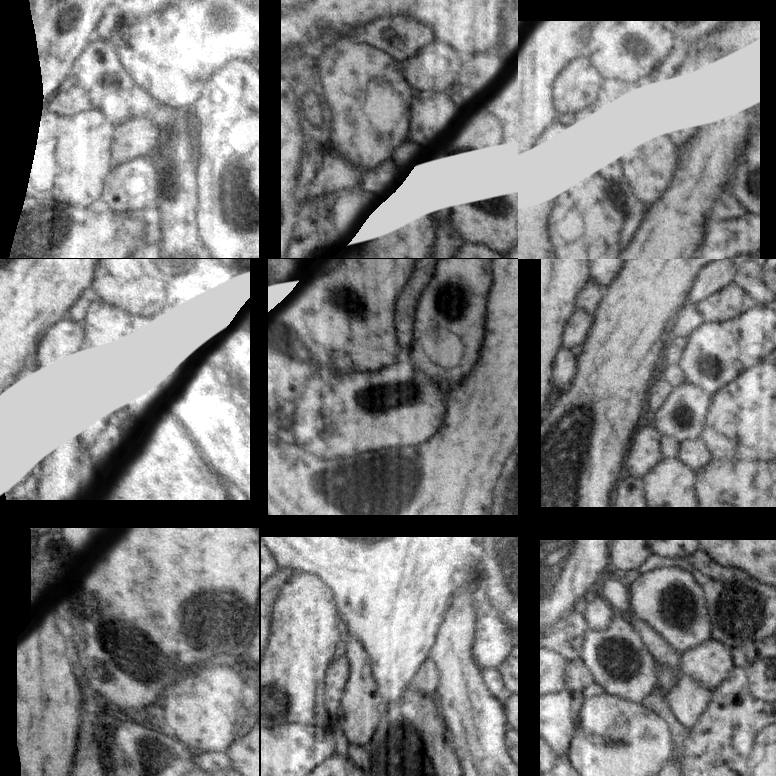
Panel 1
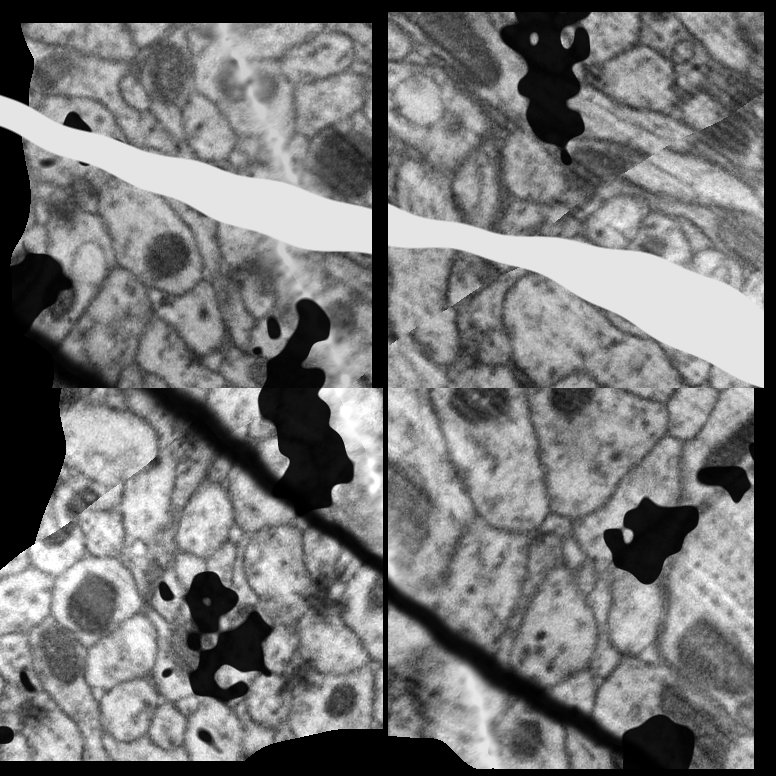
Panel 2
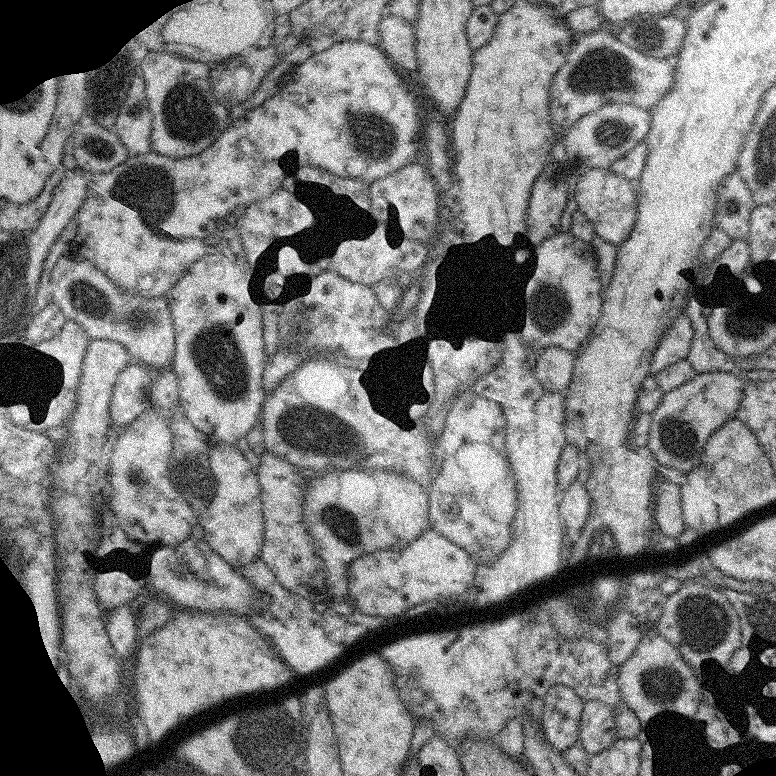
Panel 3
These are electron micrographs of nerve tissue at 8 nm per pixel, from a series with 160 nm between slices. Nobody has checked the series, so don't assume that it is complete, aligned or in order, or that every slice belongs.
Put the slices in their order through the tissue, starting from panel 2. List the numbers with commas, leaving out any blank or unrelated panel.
2, 1, 3

